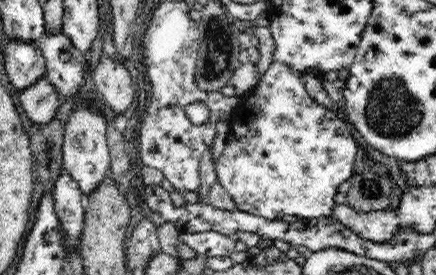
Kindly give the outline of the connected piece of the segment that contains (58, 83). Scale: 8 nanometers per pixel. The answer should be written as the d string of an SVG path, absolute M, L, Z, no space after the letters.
M63 30L55 34L46 34L45 31L37 46L45 57L45 76L58 90L60 99L74 97L84 84L82 52L74 48Z

